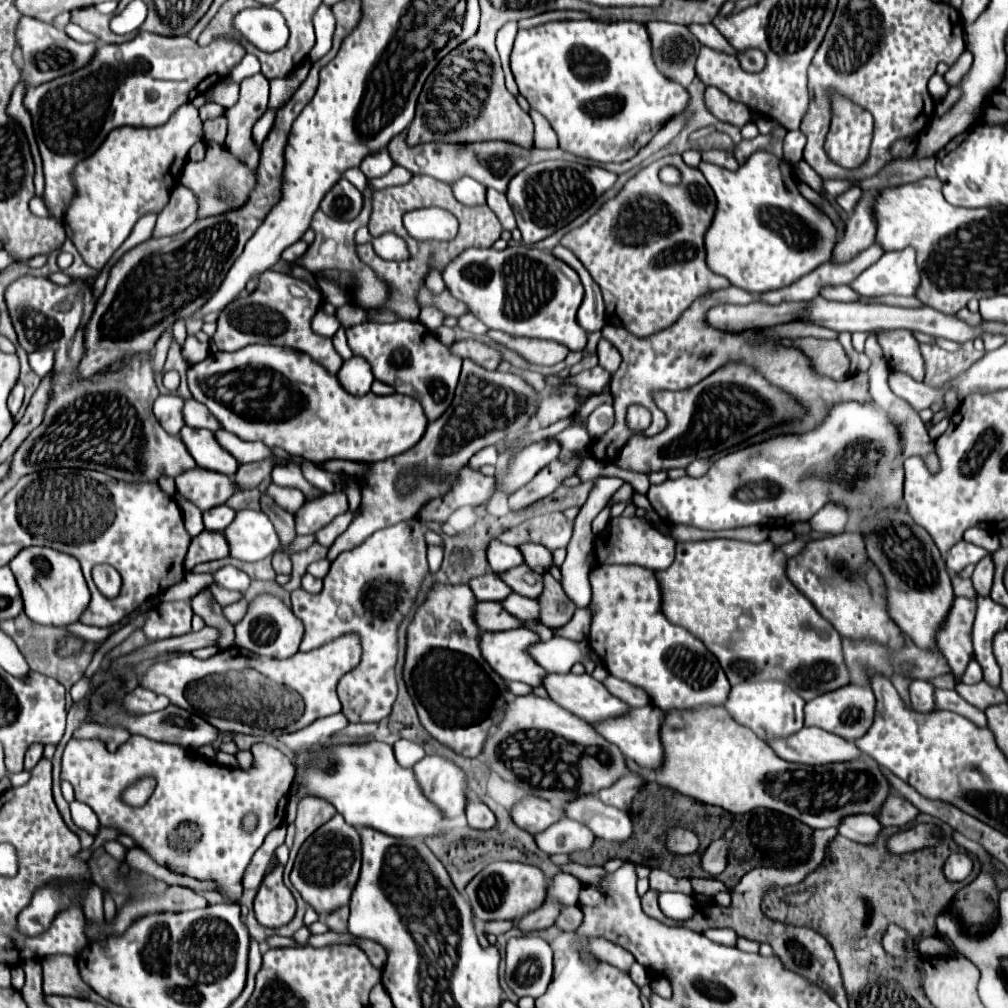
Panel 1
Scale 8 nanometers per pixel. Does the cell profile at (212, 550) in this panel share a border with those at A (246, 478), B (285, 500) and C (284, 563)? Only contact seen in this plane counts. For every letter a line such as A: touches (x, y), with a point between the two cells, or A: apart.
A: apart
B: apart
C: apart

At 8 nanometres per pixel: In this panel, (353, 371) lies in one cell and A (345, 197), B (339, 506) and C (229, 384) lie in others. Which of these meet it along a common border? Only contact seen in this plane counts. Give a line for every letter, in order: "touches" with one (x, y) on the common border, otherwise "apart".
A: apart
B: apart
C: touches (349, 391)

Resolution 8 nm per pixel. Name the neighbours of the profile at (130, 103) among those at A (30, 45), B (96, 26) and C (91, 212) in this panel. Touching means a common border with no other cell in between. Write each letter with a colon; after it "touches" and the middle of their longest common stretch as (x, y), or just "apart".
A: touches (67, 74)
B: touches (112, 43)
C: touches (103, 142)

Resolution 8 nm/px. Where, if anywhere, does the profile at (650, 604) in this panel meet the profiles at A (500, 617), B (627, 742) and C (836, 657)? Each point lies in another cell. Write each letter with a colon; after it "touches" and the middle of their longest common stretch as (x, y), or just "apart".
A: apart
B: touches (658, 707)
C: touches (689, 631)

